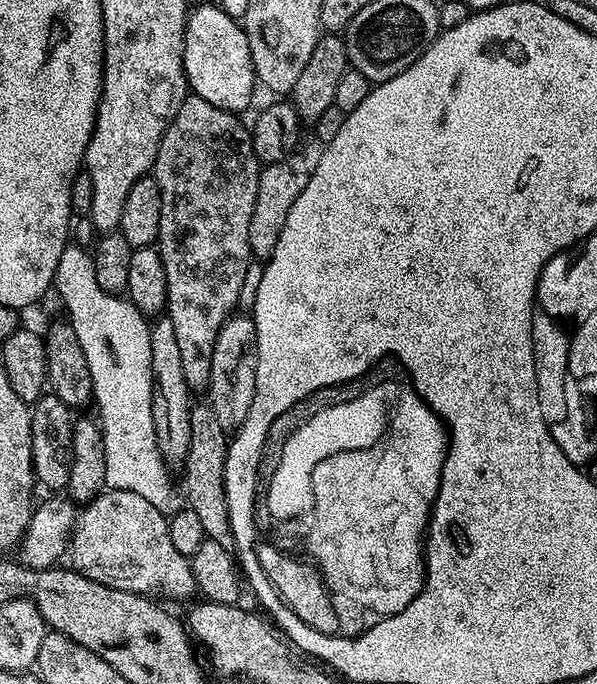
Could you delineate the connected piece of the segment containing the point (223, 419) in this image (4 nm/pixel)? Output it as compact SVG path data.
M251 315L229 316L222 330L218 330L218 338L214 342L214 362L210 362L210 382L206 389L207 403L212 405L224 432L235 433L242 422L246 422L246 414L250 414L250 406L254 406L257 366L258 338Z

